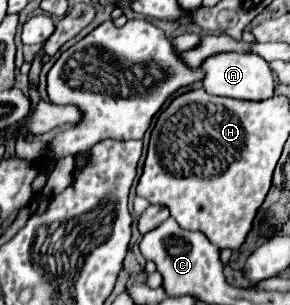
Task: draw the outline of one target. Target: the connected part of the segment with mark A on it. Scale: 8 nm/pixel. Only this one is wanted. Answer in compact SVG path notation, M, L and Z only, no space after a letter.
M218 53L218 55L208 57L202 63L202 69L206 71L202 85L210 95L242 99L242 101L264 101L264 99L274 95L272 71L270 71L268 63L258 55L252 55L252 53Z

